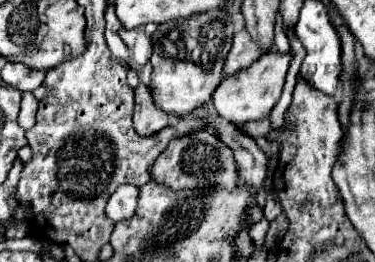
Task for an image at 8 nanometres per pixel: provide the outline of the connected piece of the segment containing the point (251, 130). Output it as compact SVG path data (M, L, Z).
M263 119L261 123L245 123L245 125L241 125L241 129L247 133L247 135L251 135L251 137L267 137L273 129L271 129L271 123L269 123L269 119Z

